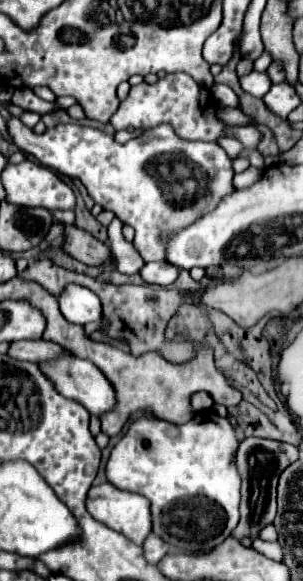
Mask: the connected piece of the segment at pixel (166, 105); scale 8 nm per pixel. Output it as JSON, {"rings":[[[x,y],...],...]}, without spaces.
{"rings":[[[171,73],[161,77],[157,83],[139,83],[131,87],[129,95],[121,101],[119,109],[111,117],[111,125],[115,129],[151,129],[159,123],[171,123],[175,133],[187,141],[217,141],[225,135],[225,123],[215,117],[217,105],[210,99],[209,93],[203,93],[201,85],[193,81],[191,75],[185,73]]]}

